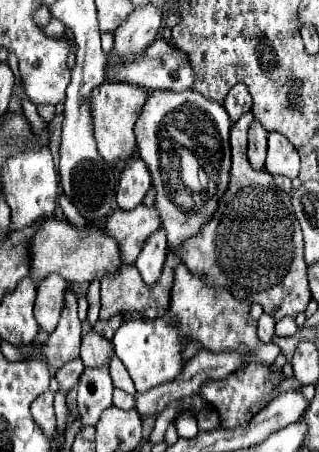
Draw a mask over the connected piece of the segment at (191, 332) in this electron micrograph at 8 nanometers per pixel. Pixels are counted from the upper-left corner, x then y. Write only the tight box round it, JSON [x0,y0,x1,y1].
[113,261,279,391]

